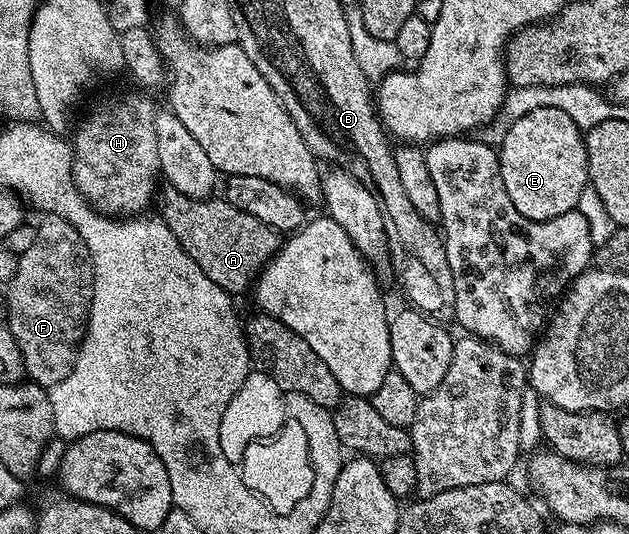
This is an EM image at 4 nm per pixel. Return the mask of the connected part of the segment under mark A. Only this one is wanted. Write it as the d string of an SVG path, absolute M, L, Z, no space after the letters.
M169 185L161 188L160 199L161 195L160 218L168 225L168 229L172 229L172 237L176 237L176 241L180 241L184 253L188 253L188 257L192 257L192 261L196 261L196 265L200 265L200 269L204 269L204 273L208 273L211 281L216 281L216 285L220 285L220 289L231 293L249 292L262 268L278 252L279 232L275 231L273 227L264 225L264 221L256 221L256 217L251 217L248 213L240 213L240 209L236 209L236 205L232 205L224 197L193 199L184 197L184 193L180 193Z

